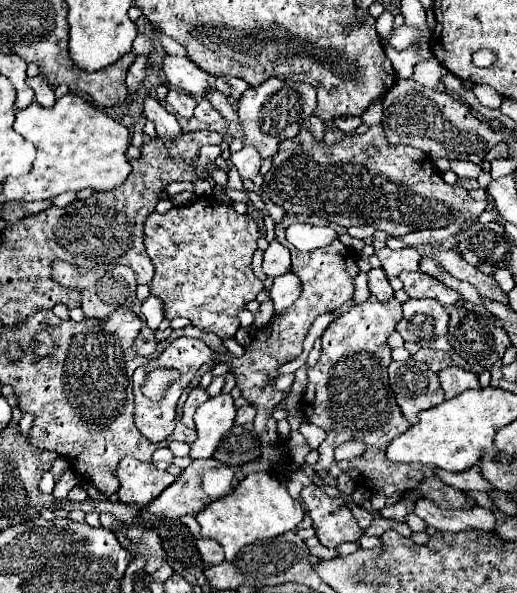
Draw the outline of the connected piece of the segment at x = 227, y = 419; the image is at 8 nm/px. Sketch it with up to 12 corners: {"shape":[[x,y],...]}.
{"shape":[[218,394],[194,414],[190,458],[212,458],[232,428],[236,406]]}

